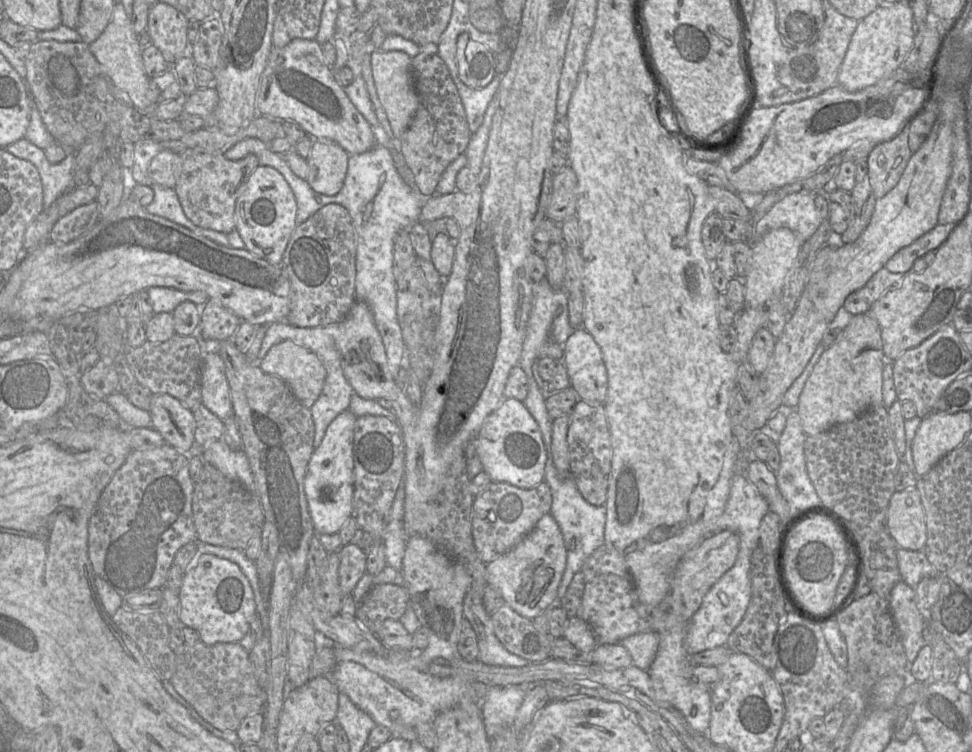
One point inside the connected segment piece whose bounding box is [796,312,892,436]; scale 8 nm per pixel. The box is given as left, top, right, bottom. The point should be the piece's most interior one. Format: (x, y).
(846, 381)

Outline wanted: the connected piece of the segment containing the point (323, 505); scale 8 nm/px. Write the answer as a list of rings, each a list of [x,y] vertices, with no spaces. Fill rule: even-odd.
[[[349,409],[327,427],[319,447],[314,449],[304,478],[304,490],[315,534],[339,533],[351,517],[354,492],[353,437],[356,417]]]

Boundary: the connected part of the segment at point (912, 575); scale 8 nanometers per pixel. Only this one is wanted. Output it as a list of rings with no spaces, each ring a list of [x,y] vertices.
[[[897,547],[896,554],[901,580],[913,589],[923,578],[941,574],[929,562],[923,550],[912,551]]]

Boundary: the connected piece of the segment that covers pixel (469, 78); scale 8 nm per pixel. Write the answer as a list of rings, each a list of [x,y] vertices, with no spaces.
[[[467,32],[461,33],[456,42],[456,63],[460,80],[468,87],[480,89],[495,76],[494,53],[473,40]]]

